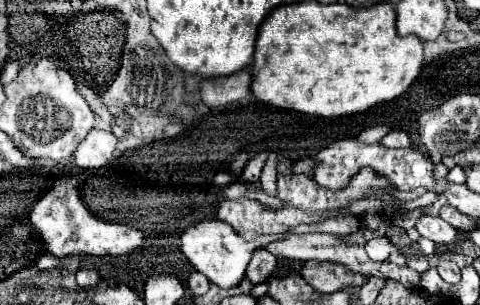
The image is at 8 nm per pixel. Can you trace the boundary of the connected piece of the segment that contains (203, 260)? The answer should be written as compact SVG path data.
M203 219L191 227L187 227L181 235L181 251L189 259L189 263L201 271L211 283L229 289L235 287L245 277L245 267L251 261L253 249L261 247L263 243L279 240L276 236L257 237L252 241L245 241L231 225L221 219Z

